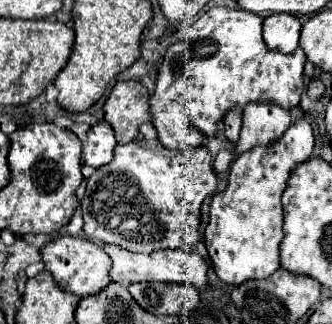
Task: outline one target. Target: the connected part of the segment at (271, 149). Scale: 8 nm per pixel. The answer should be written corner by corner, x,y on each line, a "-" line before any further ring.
305,120
297,122
291,124
277,142
243,152
231,166
227,190
211,202
205,246
217,278
225,284
239,286
251,278
269,278
279,268
279,242
283,240
281,194
291,170
313,152
311,124

